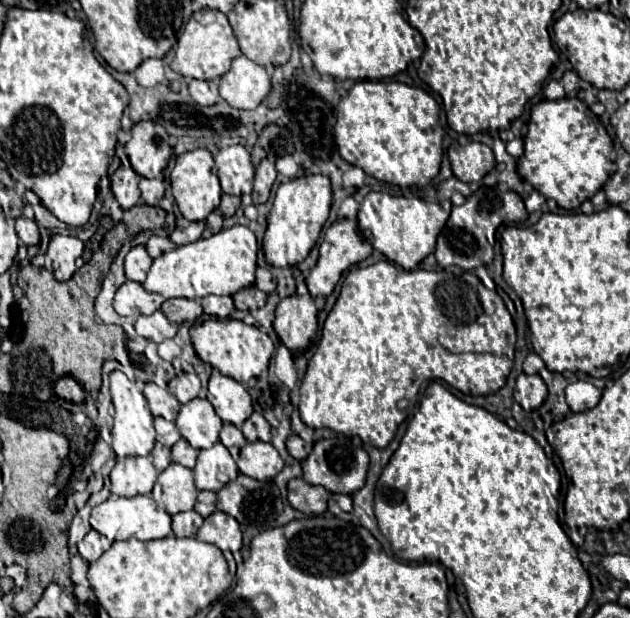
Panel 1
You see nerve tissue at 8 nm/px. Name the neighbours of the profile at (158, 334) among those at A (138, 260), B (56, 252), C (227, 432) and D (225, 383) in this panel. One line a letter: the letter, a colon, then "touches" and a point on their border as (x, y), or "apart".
A: apart
B: apart
C: apart
D: apart

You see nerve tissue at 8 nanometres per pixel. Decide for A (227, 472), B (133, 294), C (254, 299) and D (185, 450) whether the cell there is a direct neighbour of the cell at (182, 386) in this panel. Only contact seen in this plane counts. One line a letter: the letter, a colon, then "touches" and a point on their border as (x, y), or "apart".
A: apart
B: apart
C: apart
D: apart

